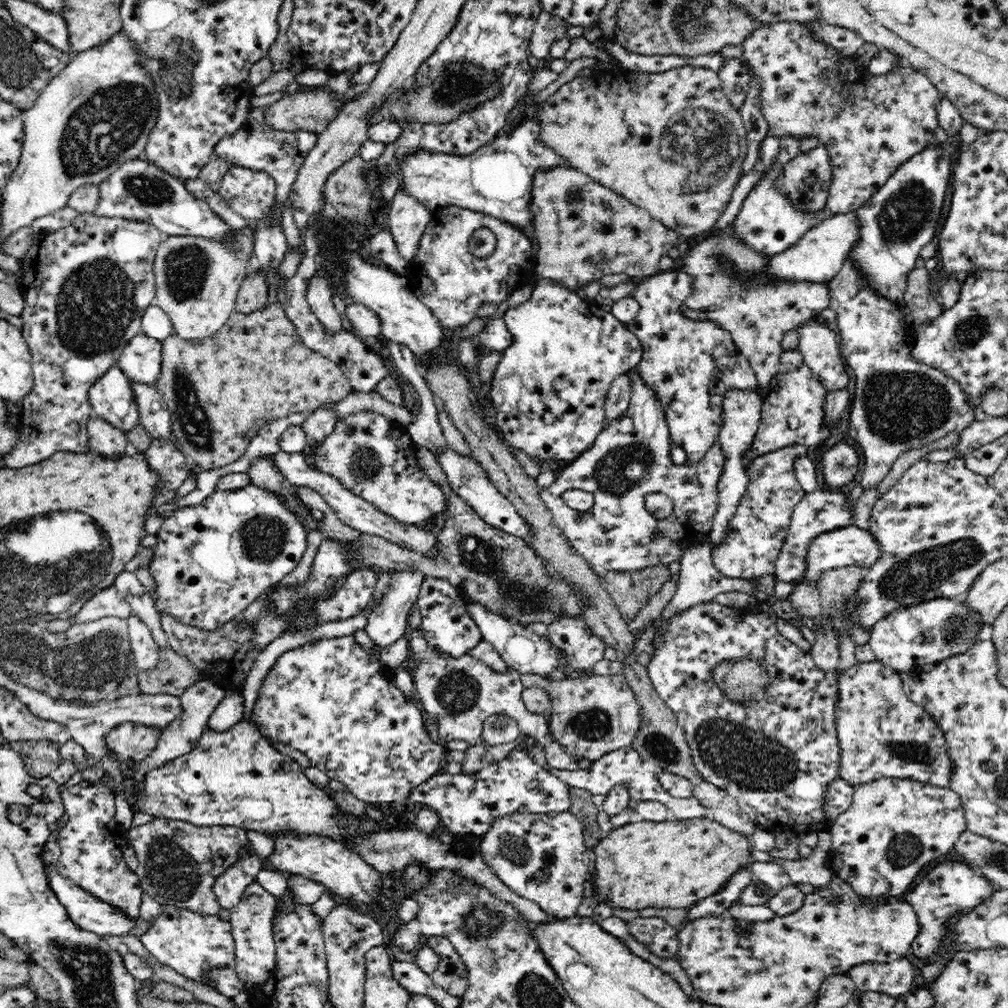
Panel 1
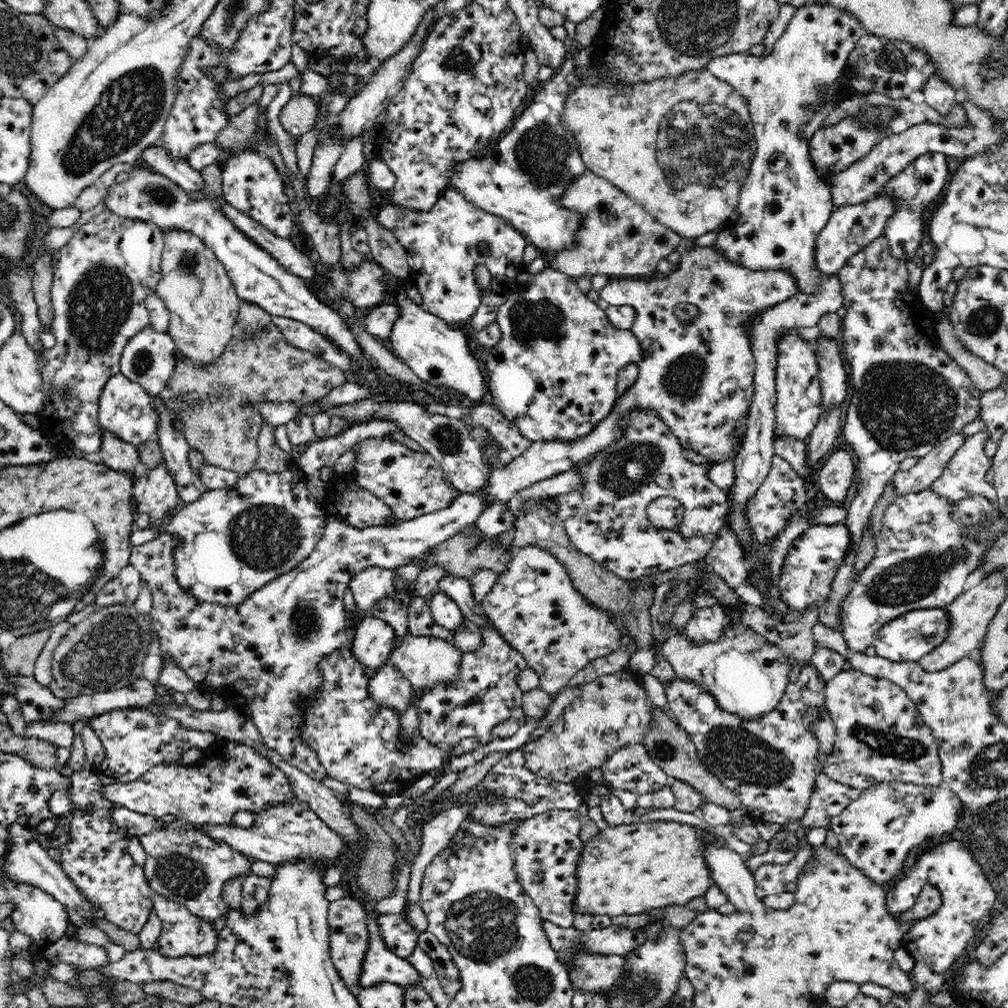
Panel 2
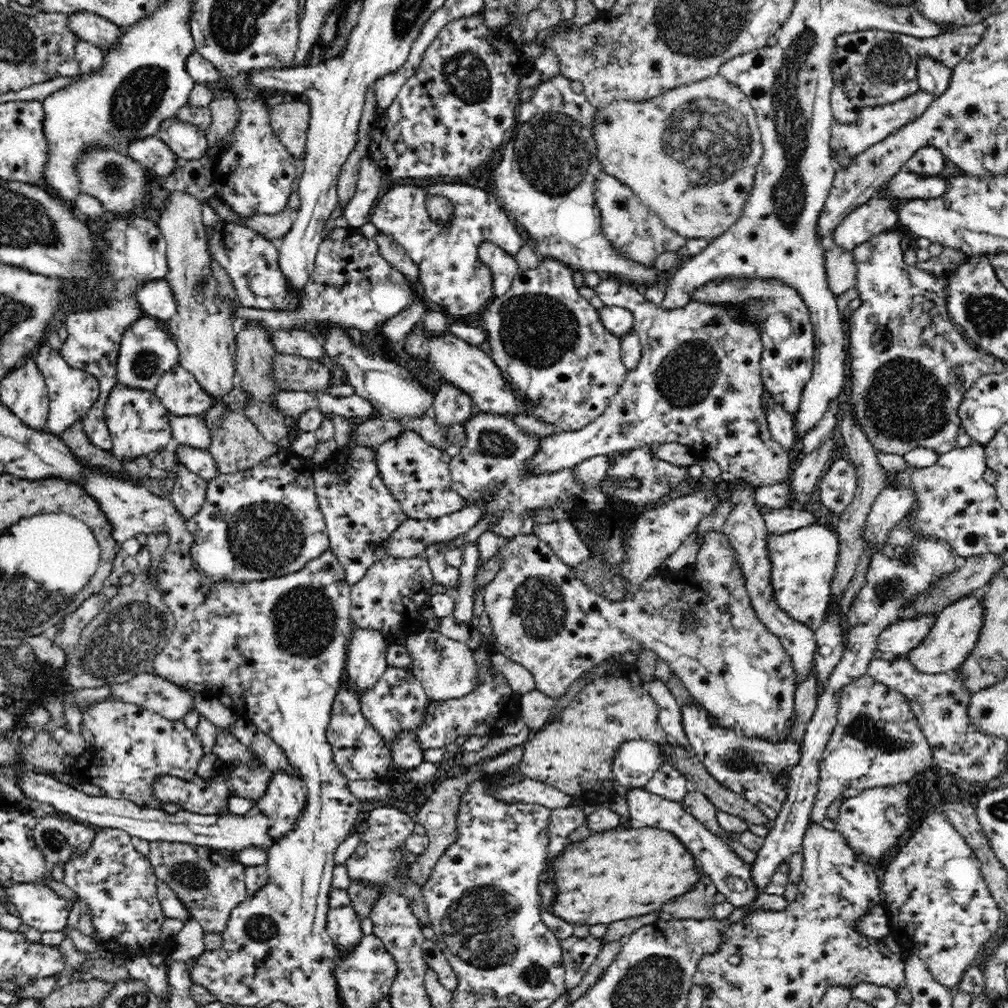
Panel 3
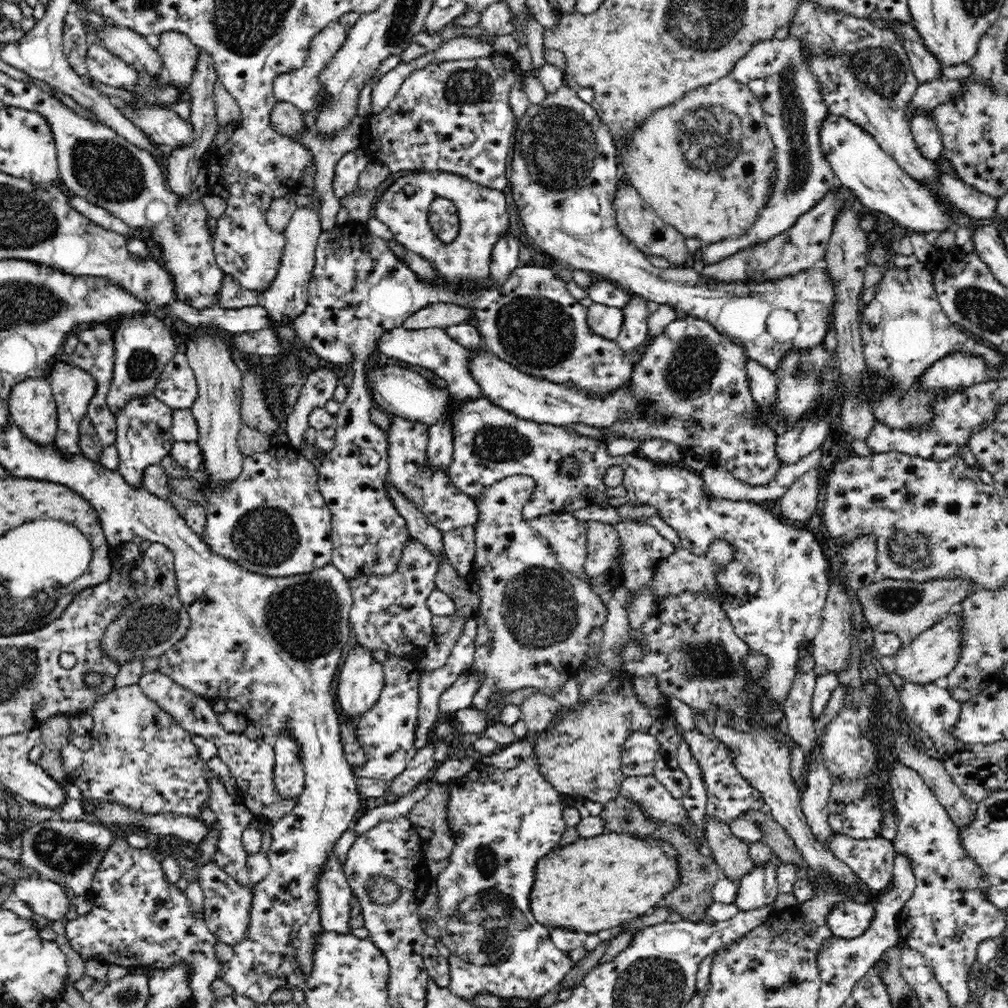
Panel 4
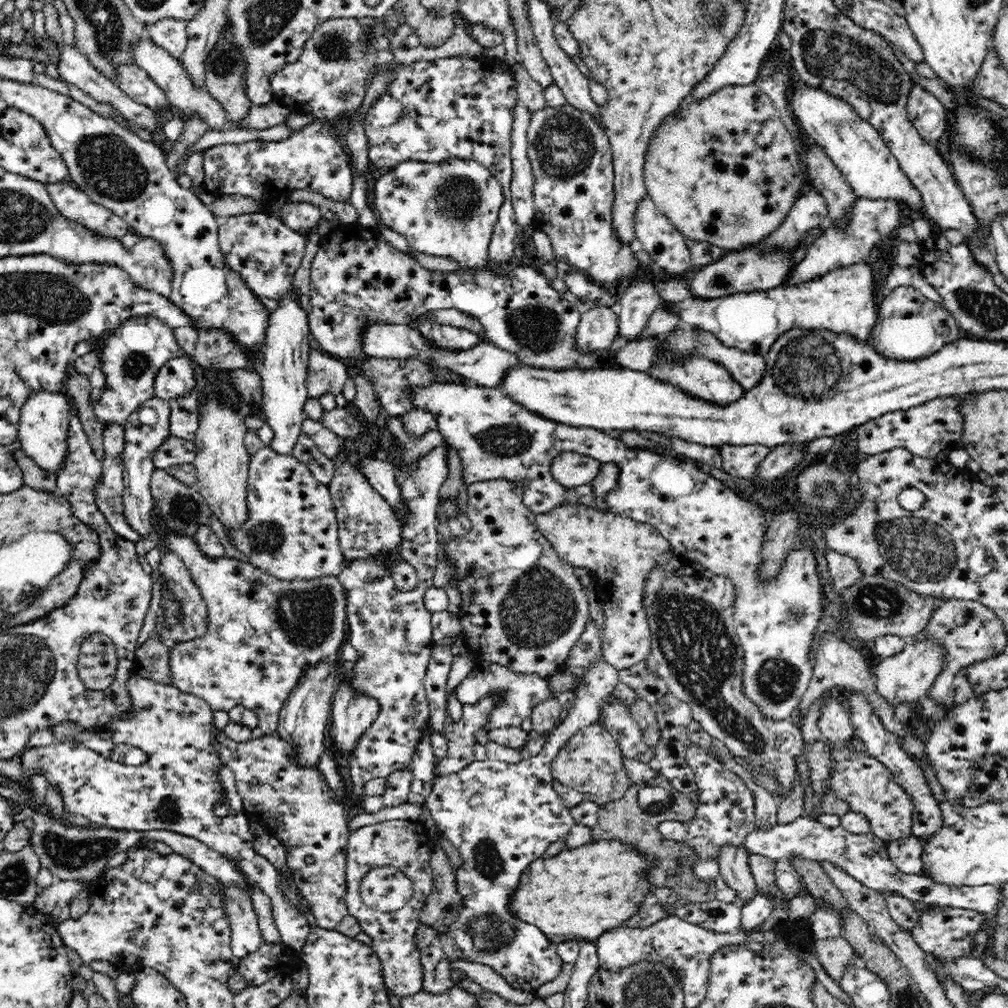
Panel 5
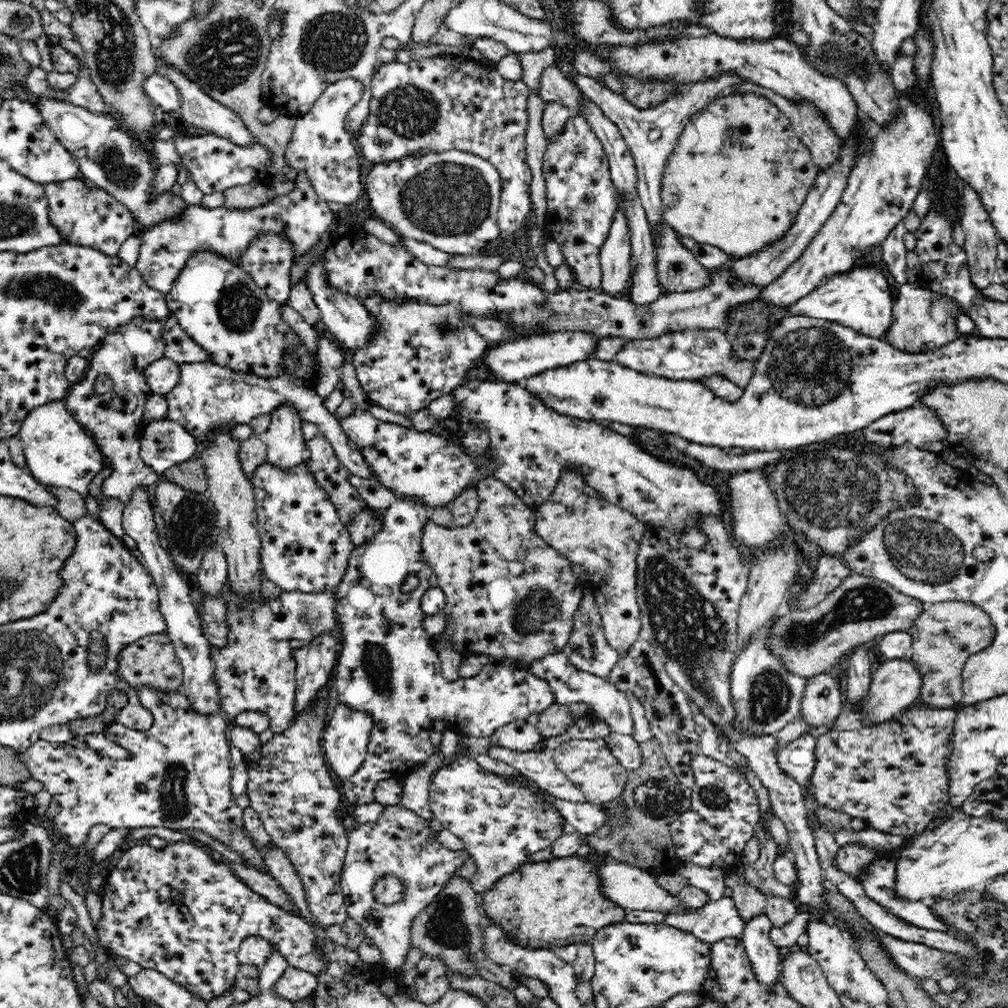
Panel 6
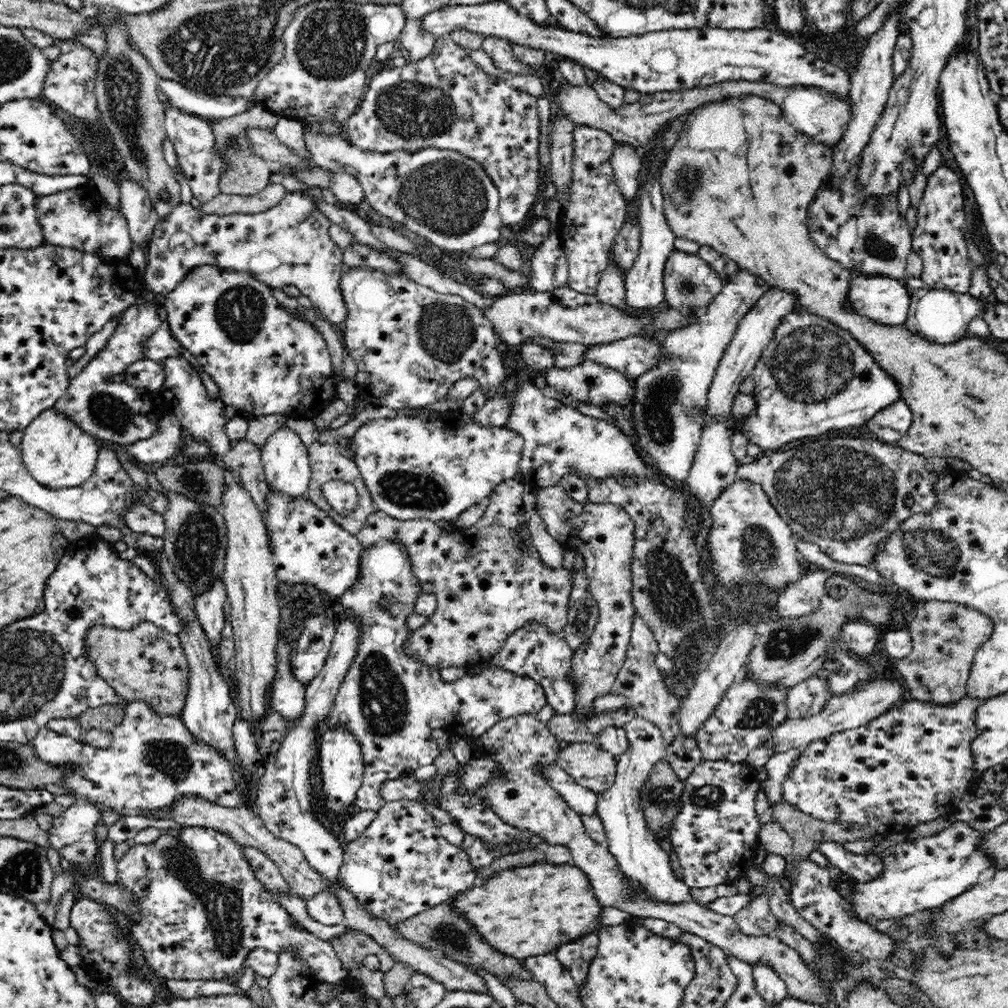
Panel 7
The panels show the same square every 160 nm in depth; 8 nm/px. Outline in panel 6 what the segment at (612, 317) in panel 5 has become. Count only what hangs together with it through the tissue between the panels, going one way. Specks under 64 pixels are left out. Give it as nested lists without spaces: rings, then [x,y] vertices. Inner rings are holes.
[[[581,330],[538,334],[514,342],[492,345],[486,350],[482,360],[483,364],[495,374],[497,380],[522,383],[526,377],[536,376],[537,373],[568,366],[592,357],[598,339],[600,338]]]

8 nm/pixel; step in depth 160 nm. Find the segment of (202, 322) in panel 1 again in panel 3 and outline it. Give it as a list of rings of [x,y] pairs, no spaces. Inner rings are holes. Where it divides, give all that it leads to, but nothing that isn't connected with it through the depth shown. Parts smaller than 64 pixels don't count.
[[[171,192],[171,194],[170,204],[166,206],[160,220],[156,221],[167,242],[168,274],[166,274],[164,280],[168,283],[169,290],[172,291],[173,302],[178,304],[178,312],[175,312],[172,318],[165,322],[165,329],[168,333],[174,334],[173,341],[177,344],[179,350],[180,366],[191,372],[208,396],[214,399],[214,405],[203,414],[205,423],[210,430],[217,425],[218,421],[222,420],[222,416],[226,412],[230,412],[226,410],[220,400],[229,394],[232,386],[237,384],[238,381],[235,372],[235,336],[237,328],[234,322],[235,312],[238,308],[231,300],[227,302],[225,298],[217,296],[217,282],[212,274],[213,254],[211,254],[209,248],[208,235],[202,218],[204,206],[194,196],[189,196],[184,192]]]

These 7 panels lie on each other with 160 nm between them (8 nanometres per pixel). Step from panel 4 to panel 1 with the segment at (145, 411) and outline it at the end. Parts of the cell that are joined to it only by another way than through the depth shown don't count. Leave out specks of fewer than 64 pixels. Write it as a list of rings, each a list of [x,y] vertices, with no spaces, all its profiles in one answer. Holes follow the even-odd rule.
[[[118,366],[109,368],[88,388],[93,416],[109,422],[123,433],[140,423],[129,380]]]

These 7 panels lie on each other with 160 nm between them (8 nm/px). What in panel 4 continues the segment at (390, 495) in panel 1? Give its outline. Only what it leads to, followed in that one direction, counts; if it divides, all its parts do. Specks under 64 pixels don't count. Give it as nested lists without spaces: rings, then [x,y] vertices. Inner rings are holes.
[[[400,416],[392,419],[387,432],[388,481],[399,494],[412,502],[413,506],[416,506],[417,510],[426,515],[428,520],[441,531],[448,532],[453,528],[474,525],[480,520],[476,501],[456,488],[446,470],[428,461],[426,451],[429,441],[428,430],[428,425],[400,418]]]

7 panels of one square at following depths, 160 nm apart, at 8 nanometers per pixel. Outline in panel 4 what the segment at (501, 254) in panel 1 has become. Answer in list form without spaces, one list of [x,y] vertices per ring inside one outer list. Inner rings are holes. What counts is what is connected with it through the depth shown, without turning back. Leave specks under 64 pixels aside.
[[[416,171],[400,176],[375,204],[375,218],[388,226],[394,240],[406,251],[429,261],[435,270],[434,281],[455,290],[462,290],[464,282],[484,282],[489,278],[495,244],[512,234],[504,191],[481,187],[466,180],[465,176],[449,172]],[[441,198],[454,202],[459,216],[459,233],[450,243],[440,241],[428,222],[430,204]]]

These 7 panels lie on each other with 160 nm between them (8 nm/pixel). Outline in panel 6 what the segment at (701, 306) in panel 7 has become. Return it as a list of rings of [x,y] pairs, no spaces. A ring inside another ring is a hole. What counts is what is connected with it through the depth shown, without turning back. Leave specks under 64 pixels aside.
[[[664,223],[653,240],[657,256],[659,284],[666,293],[684,292],[705,285],[710,271],[696,261],[690,249],[680,242],[680,234]]]

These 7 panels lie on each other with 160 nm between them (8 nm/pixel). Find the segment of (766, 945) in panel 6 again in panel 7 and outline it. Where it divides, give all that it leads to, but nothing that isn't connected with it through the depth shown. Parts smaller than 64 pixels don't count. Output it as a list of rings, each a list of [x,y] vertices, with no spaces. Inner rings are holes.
[[[752,964],[752,976],[758,994],[765,1000],[767,1006],[780,1004],[788,997],[786,983],[777,972],[767,964]]]

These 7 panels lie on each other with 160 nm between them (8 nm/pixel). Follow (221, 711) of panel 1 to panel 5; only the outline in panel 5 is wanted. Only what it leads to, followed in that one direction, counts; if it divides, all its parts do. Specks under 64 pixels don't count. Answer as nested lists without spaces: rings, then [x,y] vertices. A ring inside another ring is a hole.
[[[134,674],[134,676],[128,680],[125,690],[127,692],[127,700],[129,702],[127,707],[122,709],[121,712],[113,713],[112,716],[108,718],[108,722],[104,723],[102,726],[97,727],[95,731],[104,737],[110,738],[110,740],[114,741],[115,744],[128,744],[137,747],[140,749],[140,751],[144,751],[146,753],[147,759],[142,764],[139,764],[138,766],[120,764],[116,761],[113,761],[109,757],[104,757],[102,753],[94,752],[91,749],[85,748],[81,743],[72,744],[70,741],[65,741],[59,743],[55,742],[49,746],[31,748],[30,751],[24,752],[24,754],[22,754],[22,765],[24,771],[26,771],[28,776],[36,776],[36,773],[34,772],[38,772],[38,770],[40,770],[47,782],[52,786],[55,786],[60,791],[64,801],[63,819],[65,819],[67,814],[80,814],[80,816],[88,818],[93,826],[112,829],[124,829],[129,831],[154,831],[155,829],[169,830],[183,834],[184,836],[192,836],[197,838],[199,841],[202,841],[204,844],[212,847],[214,850],[216,850],[216,852],[226,855],[227,857],[230,856],[233,861],[239,864],[239,868],[245,874],[247,879],[252,884],[257,884],[257,886],[262,889],[262,892],[271,898],[272,914],[275,920],[275,925],[280,931],[280,940],[283,941],[283,944],[290,946],[295,952],[298,952],[298,955],[302,955],[304,940],[305,937],[308,936],[309,932],[308,921],[304,915],[297,914],[297,910],[293,910],[292,906],[289,906],[288,902],[285,902],[283,894],[279,892],[280,887],[278,887],[278,878],[280,877],[277,875],[278,870],[265,856],[262,856],[260,853],[256,852],[255,838],[254,835],[250,833],[249,829],[250,821],[242,811],[238,811],[236,814],[232,814],[230,812],[224,817],[216,816],[214,813],[214,810],[219,806],[220,801],[223,798],[223,792],[222,784],[220,783],[220,778],[218,777],[218,770],[220,770],[220,767],[222,766],[220,752],[218,752],[218,745],[214,743],[212,733],[210,733],[211,724],[214,724],[214,716],[212,715],[213,710],[211,709],[211,706],[206,703],[204,699],[198,699],[194,695],[189,695],[186,692],[182,692],[180,689],[172,686],[171,684],[165,685],[164,683],[158,683],[154,680],[141,678],[137,674]]]

